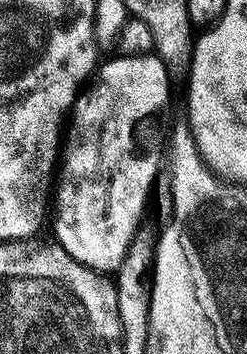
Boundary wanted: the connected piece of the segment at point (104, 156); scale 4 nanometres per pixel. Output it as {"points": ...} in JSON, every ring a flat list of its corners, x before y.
{"points":[[143,57,128,79,120,80,119,83,95,81,89,89,79,93,74,102,74,109,64,130,64,145,60,150,52,226,54,222,53,237,64,248,71,262,88,271,117,271,139,233,138,225,150,202,150,189,158,178,158,169,164,166,161,114,170,98,170,81,171,75,161,58]]}

